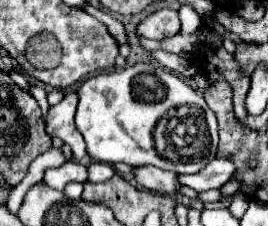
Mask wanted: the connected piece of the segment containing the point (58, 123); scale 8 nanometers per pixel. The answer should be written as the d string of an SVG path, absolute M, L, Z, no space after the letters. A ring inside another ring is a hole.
M68 92L62 102L58 102L56 106L50 106L48 120L46 120L46 132L50 136L58 136L64 144L68 144L72 148L74 160L82 160L86 158L86 142L74 124L76 106L78 106L76 92Z

